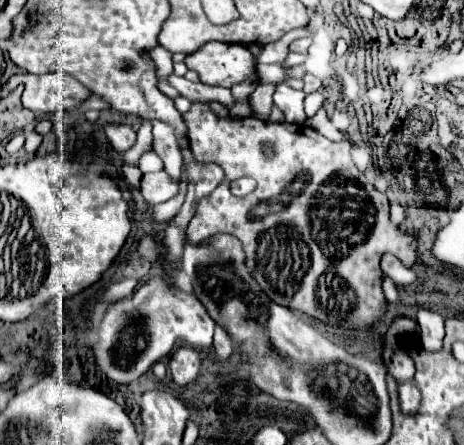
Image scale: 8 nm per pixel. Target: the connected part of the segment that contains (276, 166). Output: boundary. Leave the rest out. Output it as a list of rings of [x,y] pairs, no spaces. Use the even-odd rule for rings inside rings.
[[[194,102],[192,108],[182,114],[182,118],[188,126],[188,140],[194,158],[198,158],[198,162],[216,162],[226,174],[224,184],[220,184],[208,198],[198,202],[196,214],[188,226],[188,240],[198,244],[216,232],[232,232],[244,246],[248,266],[256,282],[274,302],[314,316],[324,324],[344,328],[372,326],[386,310],[380,256],[384,252],[392,252],[404,262],[404,266],[412,266],[416,262],[418,238],[412,234],[402,234],[402,230],[390,222],[388,198],[378,192],[362,172],[358,172],[350,156],[350,144],[346,140],[334,144],[306,124],[274,124],[256,118],[230,116],[220,118],[206,102]],[[260,142],[270,142],[274,146],[272,160],[264,156]],[[240,176],[250,176],[258,182],[256,190],[246,198],[234,198],[228,190],[228,182]],[[296,178],[304,180],[304,188],[300,194],[292,196],[292,200],[280,212],[252,216],[254,206],[282,196]]]

